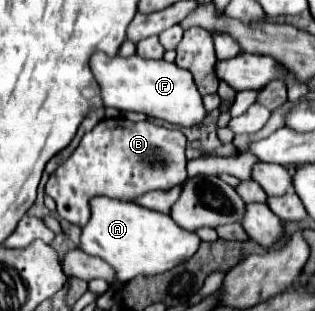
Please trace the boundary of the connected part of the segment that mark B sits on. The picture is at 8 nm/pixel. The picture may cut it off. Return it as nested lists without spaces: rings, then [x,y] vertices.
[[[105,118],[91,132],[87,132],[77,150],[49,176],[45,192],[57,202],[57,212],[71,224],[85,226],[89,220],[89,200],[95,196],[109,196],[117,200],[135,200],[149,190],[173,188],[185,182],[185,144],[187,138],[177,128],[165,128],[151,120],[129,122],[127,118]]]

